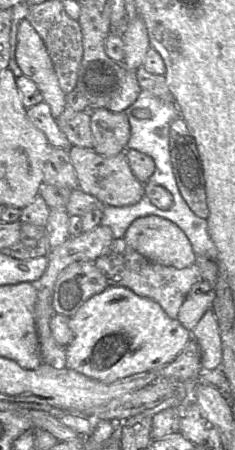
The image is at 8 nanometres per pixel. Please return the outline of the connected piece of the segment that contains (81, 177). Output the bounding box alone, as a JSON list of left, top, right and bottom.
[68,146,144,207]

